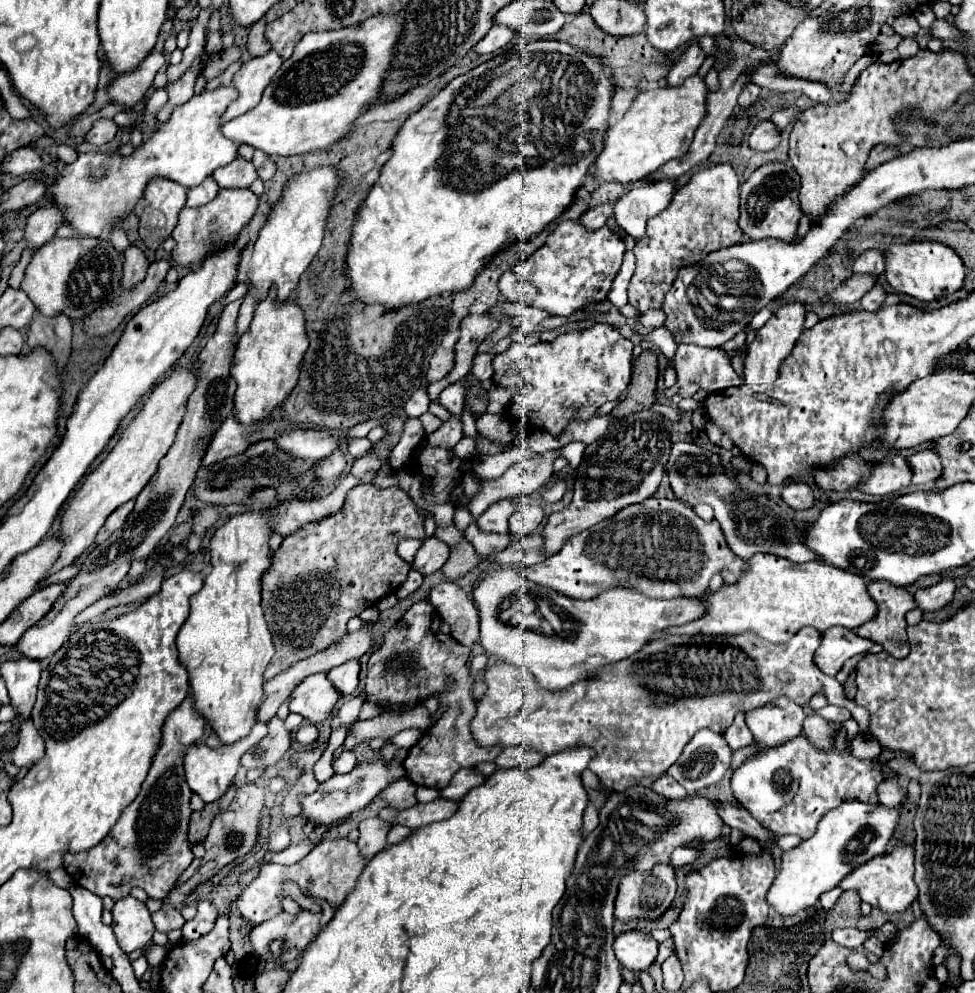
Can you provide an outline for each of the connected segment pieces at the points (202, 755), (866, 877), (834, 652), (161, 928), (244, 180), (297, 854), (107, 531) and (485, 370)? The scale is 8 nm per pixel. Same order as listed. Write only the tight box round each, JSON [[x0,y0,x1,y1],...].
[[183,724,267,802],[839,844,917,914],[815,626,871,676],[153,904,185,934],[211,156,257,188],[271,828,329,866],[97,500,135,544],[471,352,493,380]]

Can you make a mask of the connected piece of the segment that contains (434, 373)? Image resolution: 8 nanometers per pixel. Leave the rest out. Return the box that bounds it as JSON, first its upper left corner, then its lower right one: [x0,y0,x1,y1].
[427,348,453,382]

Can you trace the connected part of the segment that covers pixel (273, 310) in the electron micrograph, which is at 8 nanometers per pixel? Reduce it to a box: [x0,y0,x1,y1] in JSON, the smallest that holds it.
[231,286,309,424]

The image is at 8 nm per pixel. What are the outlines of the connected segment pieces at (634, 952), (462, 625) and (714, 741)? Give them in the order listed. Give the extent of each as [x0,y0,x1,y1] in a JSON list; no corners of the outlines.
[[613,932,657,970],[429,582,479,646],[667,728,733,794]]

